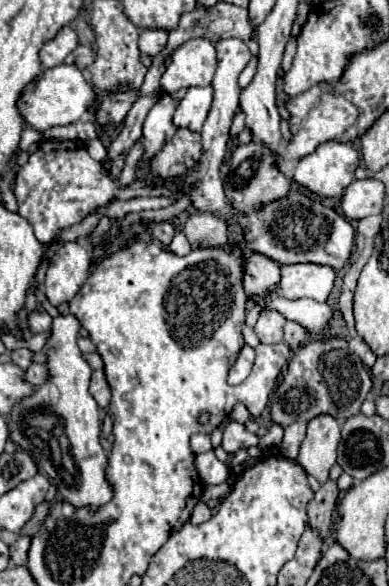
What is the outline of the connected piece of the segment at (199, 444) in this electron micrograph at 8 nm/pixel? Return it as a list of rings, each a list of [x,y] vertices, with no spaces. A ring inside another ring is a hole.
[[[194,434],[190,442],[192,442],[192,452],[194,452],[194,454],[200,454],[200,452],[208,452],[208,450],[212,450],[210,436],[208,436],[208,434]]]

